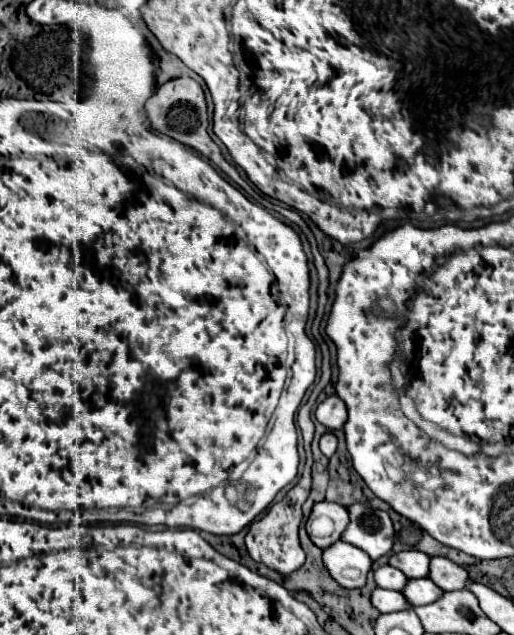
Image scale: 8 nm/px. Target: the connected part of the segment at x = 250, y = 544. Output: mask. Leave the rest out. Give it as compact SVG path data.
M307 459L307 465L303 469L303 475L301 479L297 481L295 487L291 487L287 491L287 495L271 505L271 509L267 511L267 515L259 521L255 521L251 527L249 527L249 533L245 535L245 547L251 555L253 561L257 563L265 563L267 567L283 573L283 575L289 575L291 571L297 571L303 563L305 563L305 553L299 545L299 523L301 523L301 505L305 503L307 495L309 495L309 489L311 489L311 459Z

